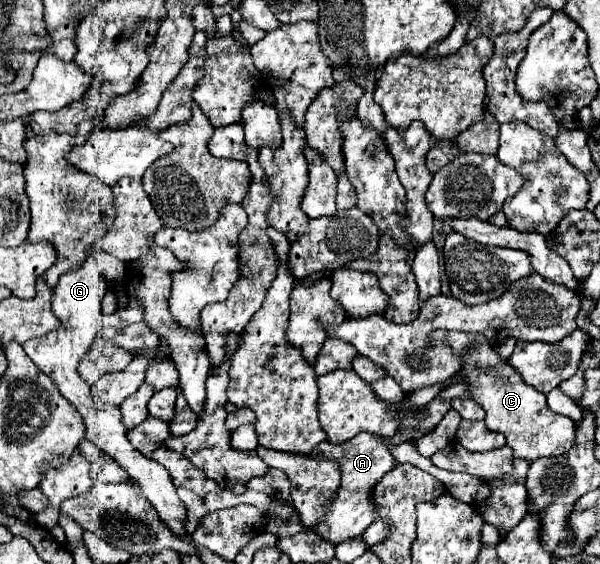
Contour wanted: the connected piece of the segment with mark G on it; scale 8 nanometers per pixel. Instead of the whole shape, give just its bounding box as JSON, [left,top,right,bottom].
[23,245,191,541]

